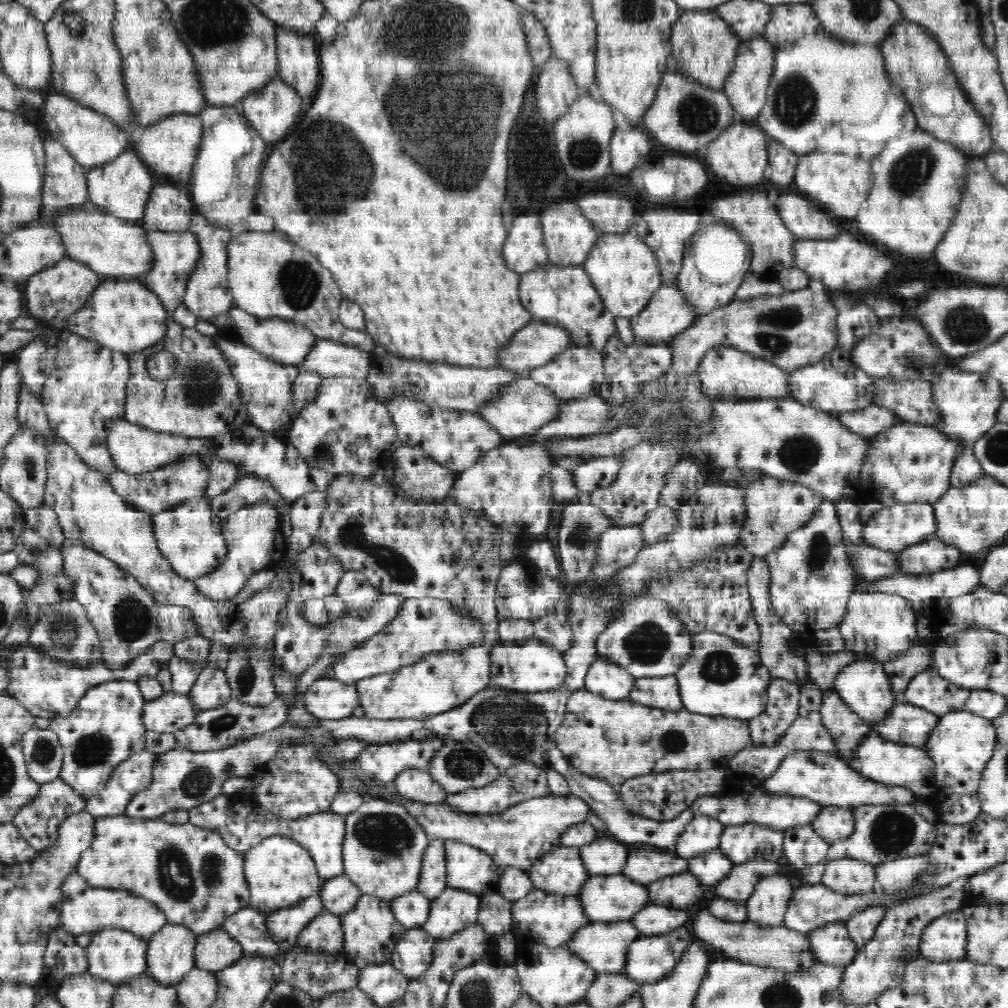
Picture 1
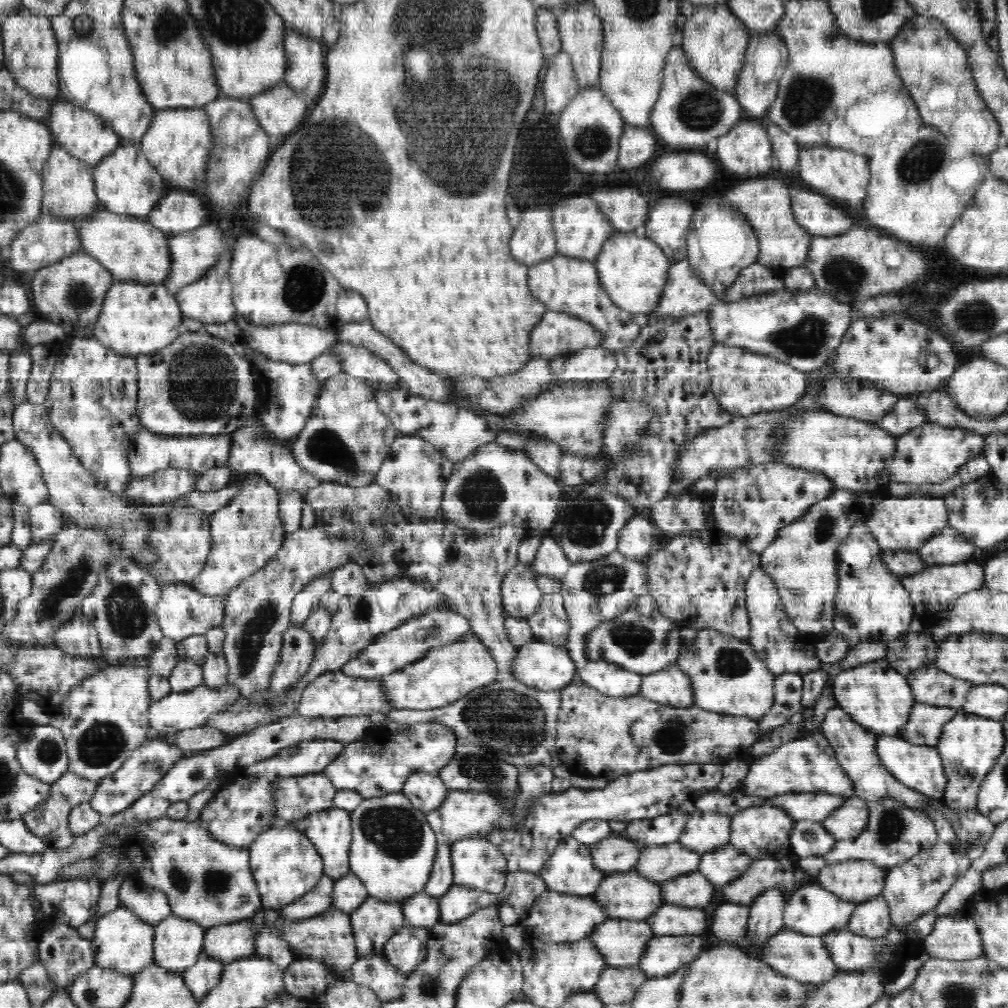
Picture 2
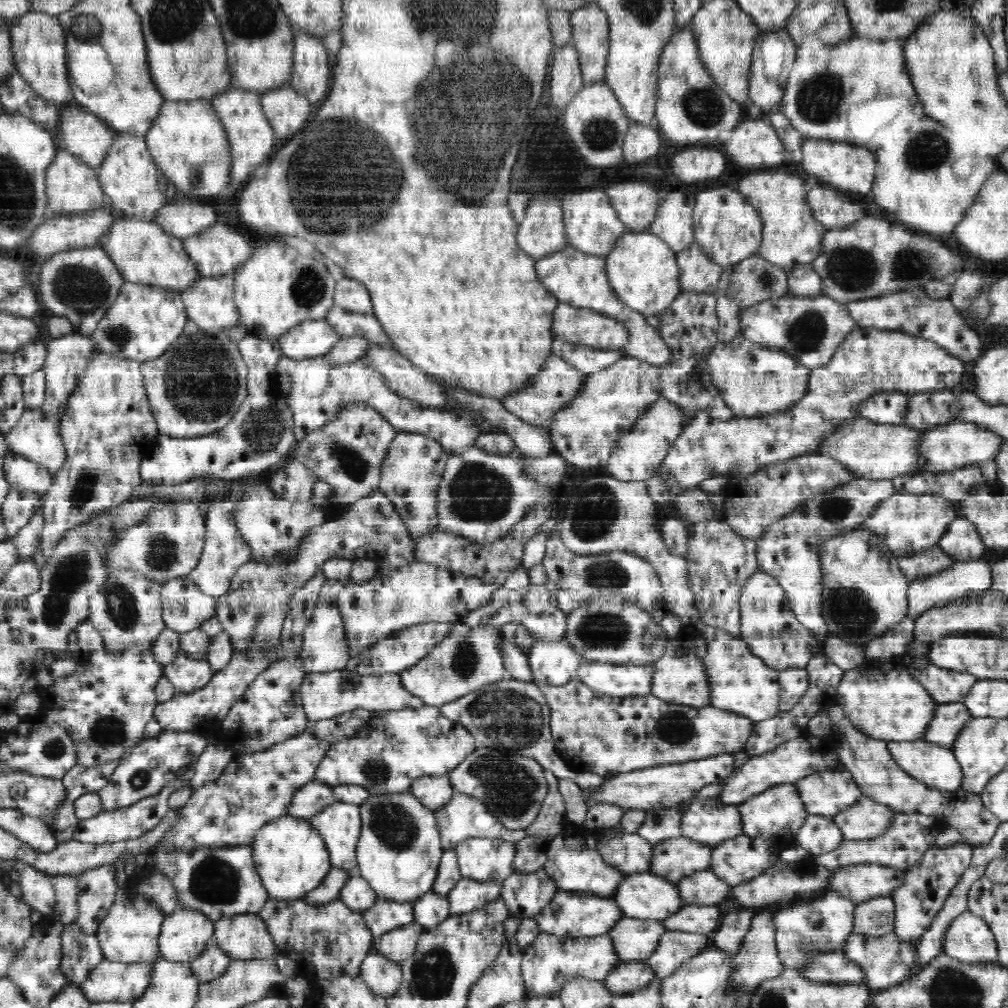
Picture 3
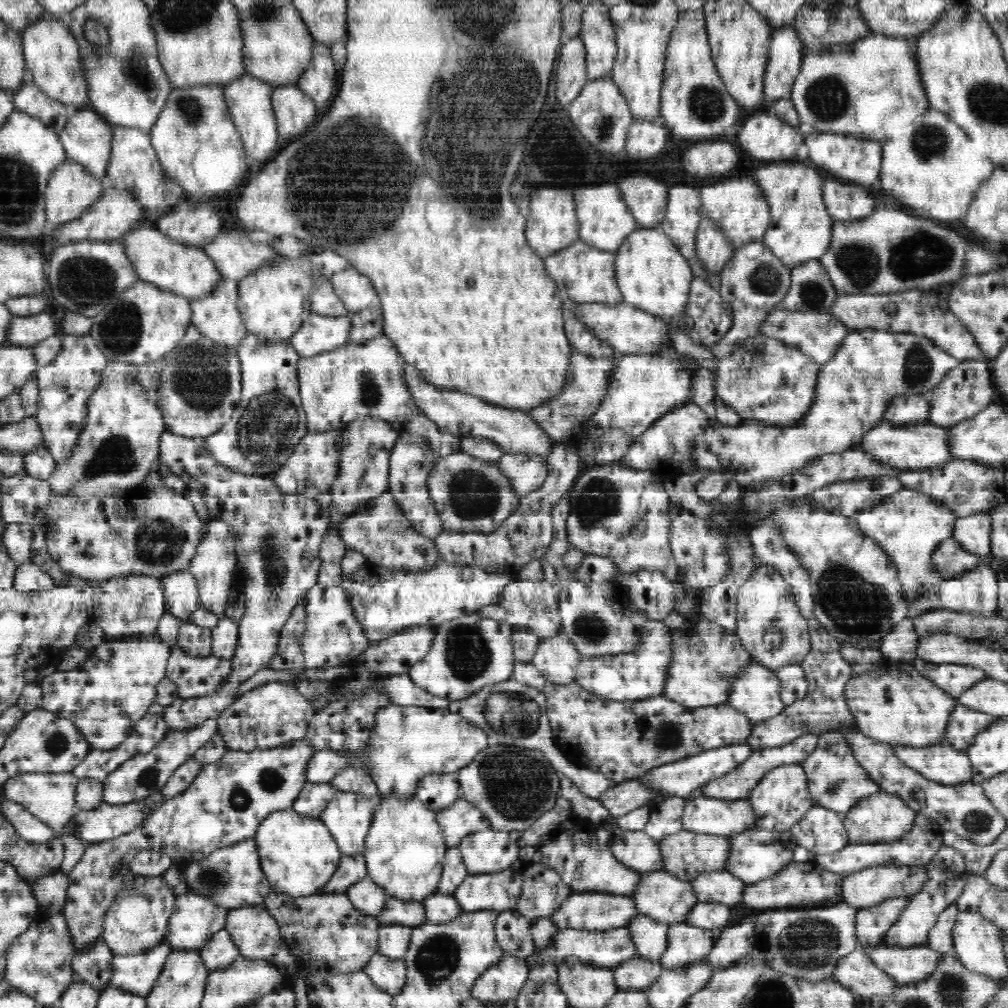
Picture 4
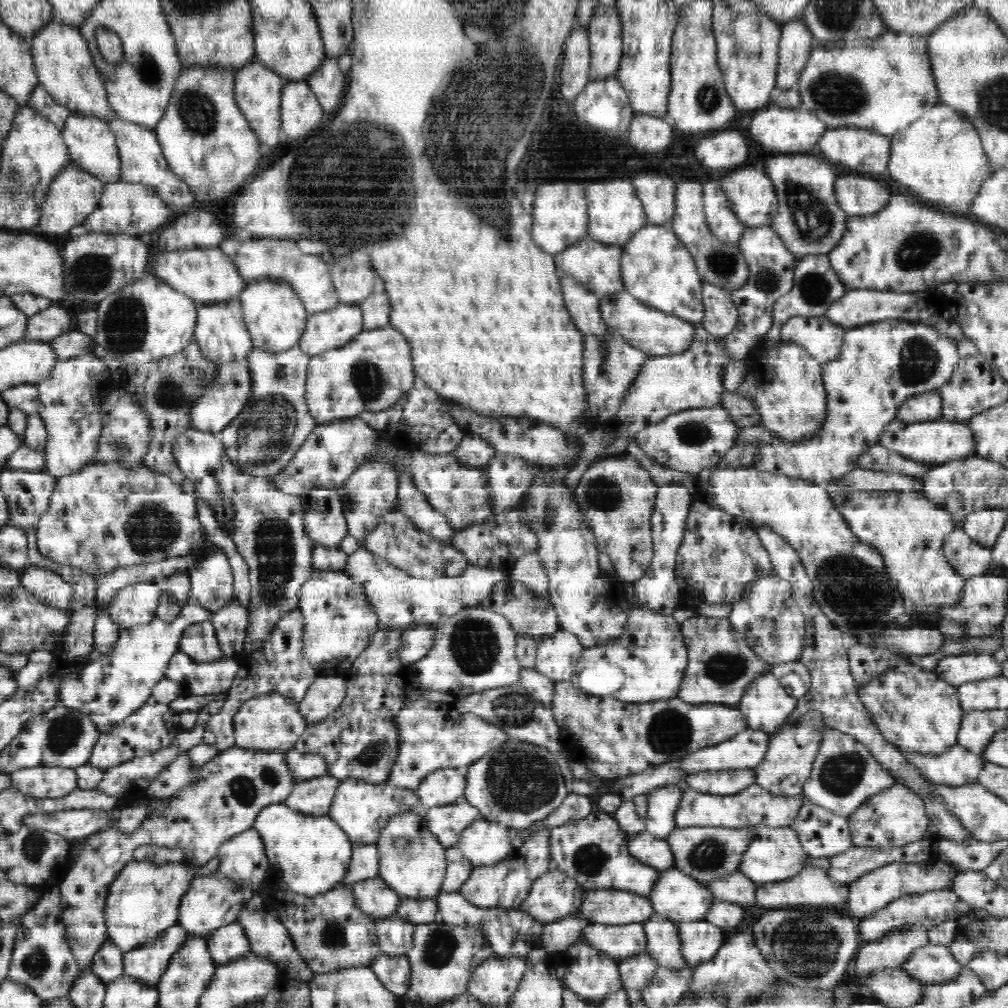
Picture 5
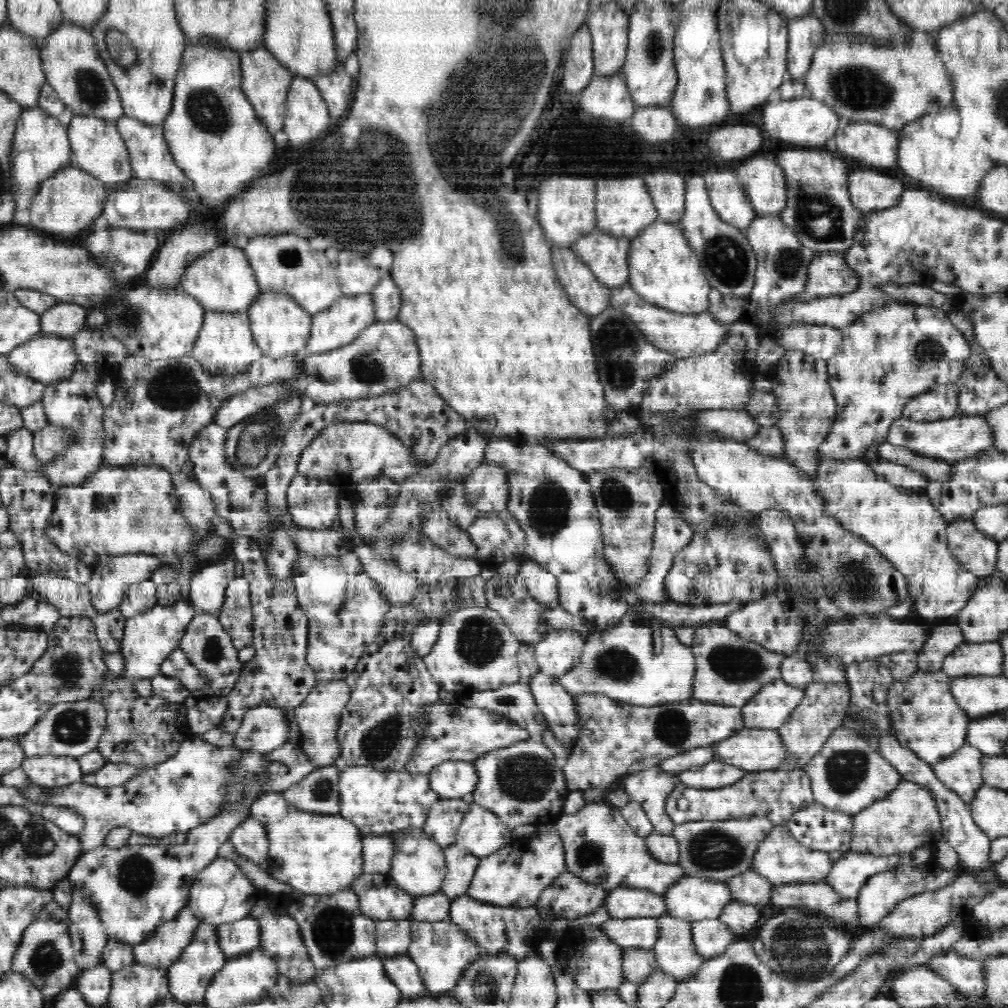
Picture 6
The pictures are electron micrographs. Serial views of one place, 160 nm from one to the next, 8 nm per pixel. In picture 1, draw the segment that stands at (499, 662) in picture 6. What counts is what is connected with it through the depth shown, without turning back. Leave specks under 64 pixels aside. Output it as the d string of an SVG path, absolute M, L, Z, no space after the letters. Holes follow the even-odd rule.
M470 646L466 650L427 654L416 664L356 681L355 685L359 705L364 708L364 718L420 720L462 706L474 694L488 687L491 672L490 647Z

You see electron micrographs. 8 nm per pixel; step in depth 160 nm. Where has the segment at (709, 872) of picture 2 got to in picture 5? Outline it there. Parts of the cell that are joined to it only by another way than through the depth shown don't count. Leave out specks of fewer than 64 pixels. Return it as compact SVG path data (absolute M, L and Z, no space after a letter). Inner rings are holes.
M759 824L751 827L751 832L753 837L742 855L739 872L748 876L753 882L760 884L786 881L800 874L804 867L810 866L808 854L802 848L798 833L793 827L772 828Z

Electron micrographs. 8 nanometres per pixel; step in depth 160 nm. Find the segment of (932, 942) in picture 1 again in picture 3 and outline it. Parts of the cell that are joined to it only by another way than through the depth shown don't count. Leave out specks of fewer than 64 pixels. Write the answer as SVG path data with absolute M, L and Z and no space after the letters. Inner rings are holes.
M969 911L948 926L943 954L977 965L997 964L999 958L994 932L980 916Z

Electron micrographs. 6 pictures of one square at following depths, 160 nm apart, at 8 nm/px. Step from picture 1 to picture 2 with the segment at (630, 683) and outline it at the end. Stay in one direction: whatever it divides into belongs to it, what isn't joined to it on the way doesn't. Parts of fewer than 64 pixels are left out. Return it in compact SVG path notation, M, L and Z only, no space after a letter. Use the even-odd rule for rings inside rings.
M588 661L578 672L581 680L593 689L611 697L639 694L644 676L623 669L608 661Z

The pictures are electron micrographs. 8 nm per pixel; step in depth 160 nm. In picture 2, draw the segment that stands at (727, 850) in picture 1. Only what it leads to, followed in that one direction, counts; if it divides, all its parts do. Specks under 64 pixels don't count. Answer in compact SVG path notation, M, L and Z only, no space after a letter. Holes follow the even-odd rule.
M762 804L740 810L731 818L729 843L740 852L745 852L753 860L766 857L783 858L791 854L790 833L796 820L790 818L779 806Z

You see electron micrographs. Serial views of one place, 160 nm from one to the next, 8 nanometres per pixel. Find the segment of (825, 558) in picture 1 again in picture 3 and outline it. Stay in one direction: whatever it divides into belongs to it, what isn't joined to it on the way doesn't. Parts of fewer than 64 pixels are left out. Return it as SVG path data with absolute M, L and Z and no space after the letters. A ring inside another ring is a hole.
M852 479L835 489L816 494L798 505L796 510L772 522L762 538L756 540L756 554L760 570L777 578L786 593L786 601L798 622L820 641L828 637L828 627L822 618L822 565L818 548L829 539L862 526L873 510L896 492L890 479Z

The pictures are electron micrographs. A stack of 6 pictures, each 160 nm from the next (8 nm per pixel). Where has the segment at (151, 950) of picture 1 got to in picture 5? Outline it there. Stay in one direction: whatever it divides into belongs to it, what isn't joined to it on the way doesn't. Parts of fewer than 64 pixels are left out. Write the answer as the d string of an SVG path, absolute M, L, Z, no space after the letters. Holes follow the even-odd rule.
M218 872L196 877L184 893L177 924L186 930L189 937L207 938L214 930L234 923L239 918L240 912L244 910L244 906L252 900L252 897L252 893L240 891L240 887L230 879L222 879Z

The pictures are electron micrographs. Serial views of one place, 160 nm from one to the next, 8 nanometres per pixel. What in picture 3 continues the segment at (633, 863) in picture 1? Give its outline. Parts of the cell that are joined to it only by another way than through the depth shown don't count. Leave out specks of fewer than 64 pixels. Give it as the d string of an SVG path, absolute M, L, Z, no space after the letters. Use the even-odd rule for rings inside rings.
M684 836L668 838L653 845L649 872L676 884L698 871L709 869L714 845Z

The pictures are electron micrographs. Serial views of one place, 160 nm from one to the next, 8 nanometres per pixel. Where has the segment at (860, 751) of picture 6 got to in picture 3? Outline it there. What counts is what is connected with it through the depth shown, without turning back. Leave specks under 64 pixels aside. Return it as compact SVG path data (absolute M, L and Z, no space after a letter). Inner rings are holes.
M839 762L834 770L822 770L822 772L808 774L806 778L799 780L795 787L808 815L817 814L818 816L833 817L856 804L863 795L853 776Z

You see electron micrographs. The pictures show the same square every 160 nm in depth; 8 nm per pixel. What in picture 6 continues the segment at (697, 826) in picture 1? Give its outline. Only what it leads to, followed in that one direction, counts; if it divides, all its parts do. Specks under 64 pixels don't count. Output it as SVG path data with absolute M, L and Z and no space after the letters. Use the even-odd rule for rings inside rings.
M760 770L747 773L730 786L716 789L697 789L678 784L666 800L668 816L676 825L684 822L764 816L774 826L785 825L794 813L814 802L811 782L805 770Z

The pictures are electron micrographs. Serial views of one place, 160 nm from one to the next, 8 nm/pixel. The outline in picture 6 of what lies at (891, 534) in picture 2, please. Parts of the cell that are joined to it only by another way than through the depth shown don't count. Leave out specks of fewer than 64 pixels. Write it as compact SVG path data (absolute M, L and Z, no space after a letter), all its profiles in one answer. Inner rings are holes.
M866 458L851 459L848 461L823 461L818 466L817 476L814 481L818 489L818 494L822 497L822 499L824 499L824 509L826 509L826 513L828 513L830 517L838 519L838 522L840 522L840 525L842 525L846 531L852 532L856 537L868 542L868 545L876 548L884 558L888 559L888 562L892 563L892 566L895 566L896 570L900 571L900 574L903 574L907 578L907 596L909 596L913 601L914 608L916 608L916 612L919 616L922 616L922 618L956 616L957 612L966 606L968 599L974 594L974 591L978 586L978 576L968 572L968 570L966 570L950 552L950 549L947 546L947 531L949 522L944 520L944 517L942 517L940 512L936 510L936 507L932 505L932 501L926 494L922 491L913 492L912 490L902 488L900 486L894 486L891 482L888 482L884 478L878 478L876 473L872 471L872 467L870 467L870 464Z

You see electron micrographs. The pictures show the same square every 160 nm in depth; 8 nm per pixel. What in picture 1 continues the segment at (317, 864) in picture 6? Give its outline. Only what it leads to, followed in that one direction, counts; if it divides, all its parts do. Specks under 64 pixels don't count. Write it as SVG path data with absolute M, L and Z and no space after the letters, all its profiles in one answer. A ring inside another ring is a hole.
M279 834L264 838L244 853L244 876L250 891L250 904L260 913L275 913L278 910L306 901L315 896L322 886L311 854L300 843Z

